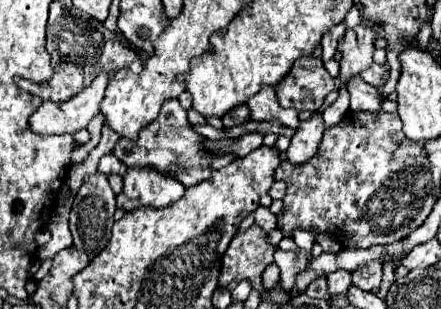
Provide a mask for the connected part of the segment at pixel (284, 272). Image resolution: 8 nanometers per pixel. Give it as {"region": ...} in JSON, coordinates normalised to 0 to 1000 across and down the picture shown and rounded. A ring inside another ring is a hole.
{"region":[[[628,806],[624,812],[624,851],[637,871],[637,929],[646,929],[646,942],[655,942],[669,916],[669,896],[692,871],[696,832],[683,806],[673,806],[673,819]]]}

